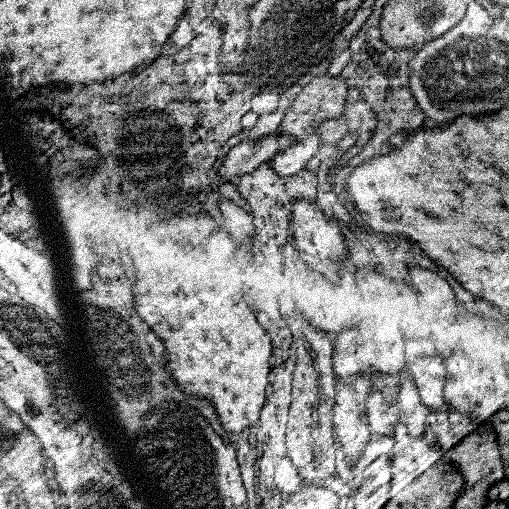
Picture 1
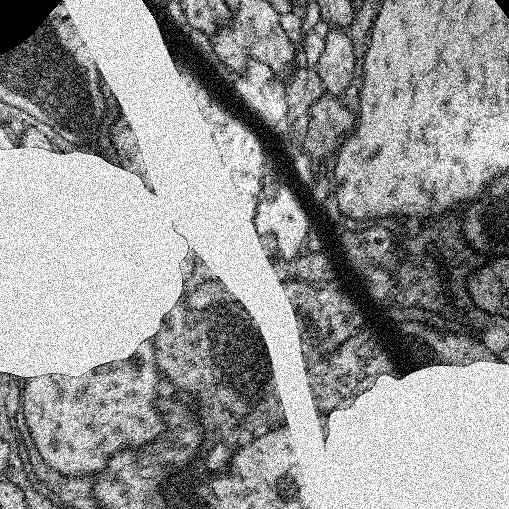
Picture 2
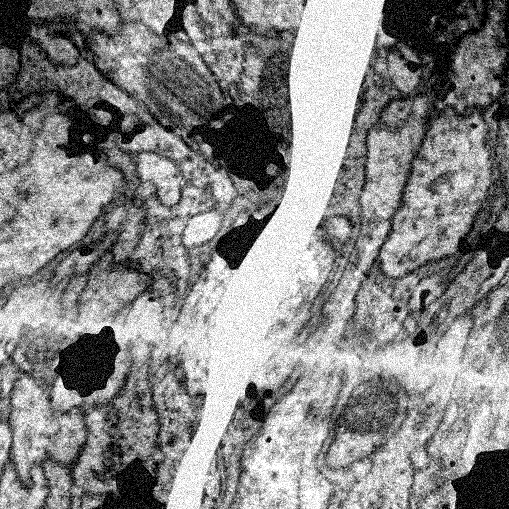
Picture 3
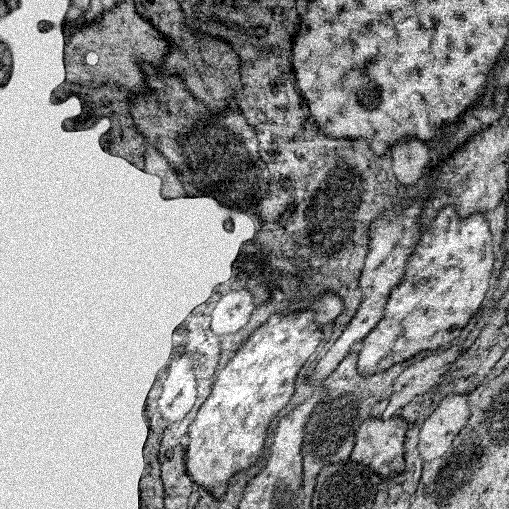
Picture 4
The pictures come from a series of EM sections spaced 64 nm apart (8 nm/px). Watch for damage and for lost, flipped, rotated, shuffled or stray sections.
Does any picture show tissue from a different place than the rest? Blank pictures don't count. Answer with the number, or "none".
none

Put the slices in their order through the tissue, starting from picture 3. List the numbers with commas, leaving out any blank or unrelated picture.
3, 4, 2, 1

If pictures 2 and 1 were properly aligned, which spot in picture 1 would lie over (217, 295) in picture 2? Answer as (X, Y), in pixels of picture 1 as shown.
(176, 201)

